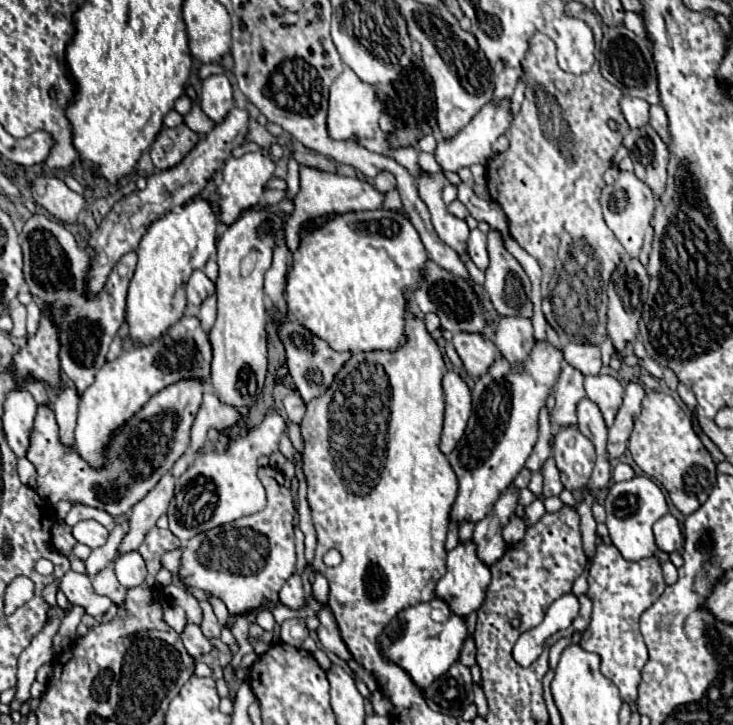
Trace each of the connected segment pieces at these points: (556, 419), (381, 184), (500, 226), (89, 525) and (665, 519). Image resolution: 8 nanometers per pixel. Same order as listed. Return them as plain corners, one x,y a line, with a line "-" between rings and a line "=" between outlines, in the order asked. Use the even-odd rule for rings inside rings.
563,363
559,381
555,385
555,409
551,415
551,421
555,427
567,427
567,425
577,425
577,403
585,399
585,389
583,389
583,375
569,363
=
379,173
379,175
375,177
375,187
377,187
377,191
381,191
381,193
389,193
389,191
395,189
395,177
393,177
391,173
=
465,183
459,185
459,201
471,211
471,215
477,221
487,221
491,229
501,231
503,235
509,235
509,223
505,219
505,213
501,211
499,203
493,203
491,199
479,199
473,189
=
79,521
73,527
73,537
79,543
95,549
95,547
101,547
107,541
107,529
97,521
=
663,515
655,525
653,525
653,533
655,533
655,541
657,547
665,553
673,553
677,549
683,547
683,531
681,531
681,523
671,515

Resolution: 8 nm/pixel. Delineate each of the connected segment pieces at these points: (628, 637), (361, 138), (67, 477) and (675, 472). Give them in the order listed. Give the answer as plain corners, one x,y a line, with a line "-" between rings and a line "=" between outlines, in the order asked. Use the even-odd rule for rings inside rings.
597,545
595,559
587,571
589,591
593,601
593,615
587,631
581,637
581,647
601,655
601,673
611,679
621,693
625,703
637,699
637,687
641,683
641,669
647,661
647,647
641,639
639,619
645,609
649,609
665,591
661,561
645,557
641,561
627,561
615,545
=
345,67
345,71
331,85
331,93
329,93
329,115
327,115
329,135
333,139
353,139
355,143
363,145
365,149
369,149
373,153
381,153
381,155
395,159
411,175
417,175
421,171
421,167
417,165
415,149
413,147
409,147
409,149
391,149
389,147
387,139
385,139
385,135
377,123
381,113
383,113
383,103
377,99
377,87
363,83
349,67
=
197,379
179,381
155,393
121,429
111,435
103,451
105,461
101,467
91,467
81,459
73,445
65,445
59,439
53,405
37,405
37,417
27,449
27,459
37,471
37,483
33,489
51,505
69,501
73,505
81,503
103,509
113,517
127,515
133,509
133,503
139,503
189,447
189,429
199,411
201,393
203,385
=
647,389
641,405
641,415
635,421
629,439
629,451
633,455
633,461
647,475
667,489
673,505
683,515
695,513
707,501
717,477
715,463
711,459
711,453
705,449
705,445
693,431
691,419
671,395

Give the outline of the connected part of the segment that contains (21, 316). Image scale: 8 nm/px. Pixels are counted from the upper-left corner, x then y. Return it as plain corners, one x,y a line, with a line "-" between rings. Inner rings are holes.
13,303
11,309
9,309
9,315
13,319
13,329
9,331
9,335
27,337
27,331
25,331
25,307
21,303

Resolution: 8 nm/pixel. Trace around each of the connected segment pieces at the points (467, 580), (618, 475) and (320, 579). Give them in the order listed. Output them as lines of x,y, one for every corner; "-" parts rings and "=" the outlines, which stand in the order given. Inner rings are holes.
459,541
459,545
447,553
447,573
437,583
435,595
439,599
449,601
451,609
457,615
467,617
471,611
477,611
481,607
489,581
491,581
491,571
489,571
489,565
481,563
481,559
477,557
477,545
473,541
469,541
469,543
=
627,463
615,465
615,469
613,469
613,481
627,481
627,479
633,479
633,477
635,477
635,473
633,473
633,469
=
315,573
315,583
313,583
313,595
317,601
325,603
327,601
327,593
329,593
329,581
321,575
321,573

